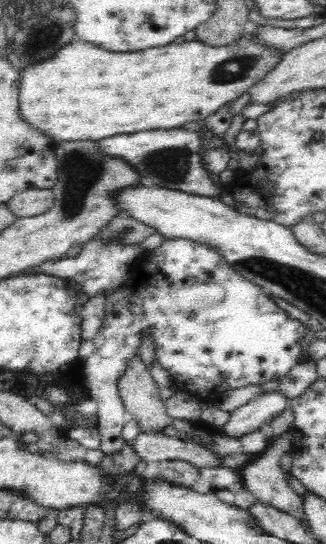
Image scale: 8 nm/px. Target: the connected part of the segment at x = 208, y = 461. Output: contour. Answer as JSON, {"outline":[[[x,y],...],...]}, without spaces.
{"outline":[[[140,432],[132,443],[134,452],[146,463],[151,461],[187,461],[194,467],[218,468],[222,457],[212,454],[208,448],[184,442],[176,437],[164,436],[162,432]]]}

